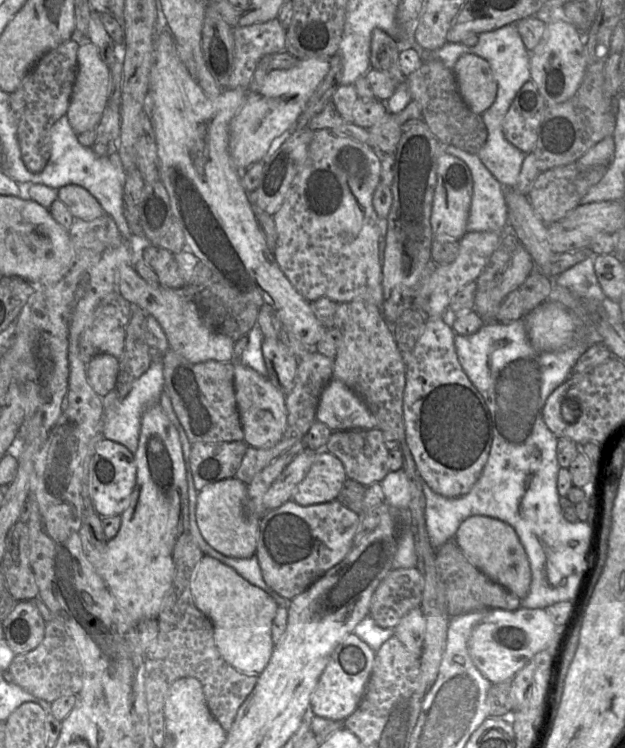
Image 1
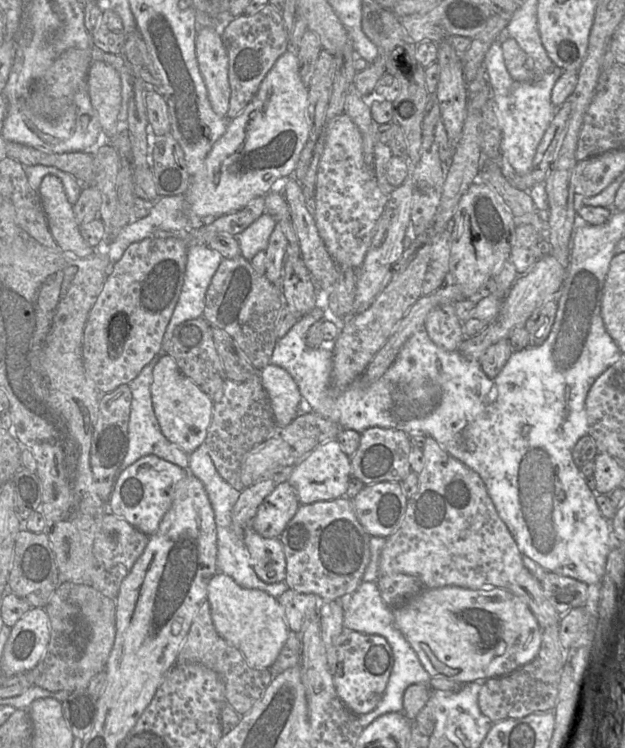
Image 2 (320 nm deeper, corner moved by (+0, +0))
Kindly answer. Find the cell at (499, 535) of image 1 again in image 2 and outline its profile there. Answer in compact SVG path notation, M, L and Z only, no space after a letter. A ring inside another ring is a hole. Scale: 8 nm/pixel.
M522 556L522 559L525 567L540 582L545 596L560 615L565 615L575 607L585 606L587 584L548 572L527 556Z

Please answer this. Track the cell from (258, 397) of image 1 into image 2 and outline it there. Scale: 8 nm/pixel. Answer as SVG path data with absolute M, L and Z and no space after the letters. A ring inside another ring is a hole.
M270 363L259 370L259 377L269 396L276 426L286 426L301 411L310 411L303 403L296 382L285 369Z

